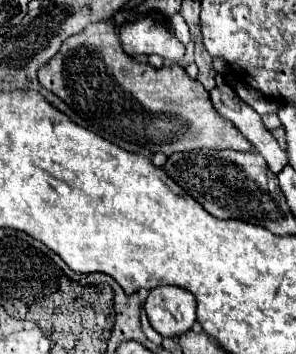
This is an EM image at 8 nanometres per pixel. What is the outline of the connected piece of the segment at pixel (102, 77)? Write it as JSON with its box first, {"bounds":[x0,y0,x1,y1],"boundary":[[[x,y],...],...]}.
{"bounds":[38,17,252,155],"boundary":[[[114,17],[90,23],[82,33],[76,33],[70,39],[66,39],[58,55],[50,59],[48,67],[42,67],[42,71],[38,71],[38,81],[44,89],[52,91],[70,109],[74,109],[86,121],[86,127],[98,133],[100,137],[120,137],[128,143],[136,143],[148,149],[150,153],[160,151],[164,155],[172,155],[176,151],[184,153],[202,147],[234,149],[234,151],[252,149],[250,141],[230,121],[222,121],[214,113],[208,91],[202,87],[202,83],[190,79],[180,65],[168,65],[156,69],[152,65],[142,65],[134,61],[130,55],[126,55],[126,51],[120,45],[120,37],[116,33]]]}

